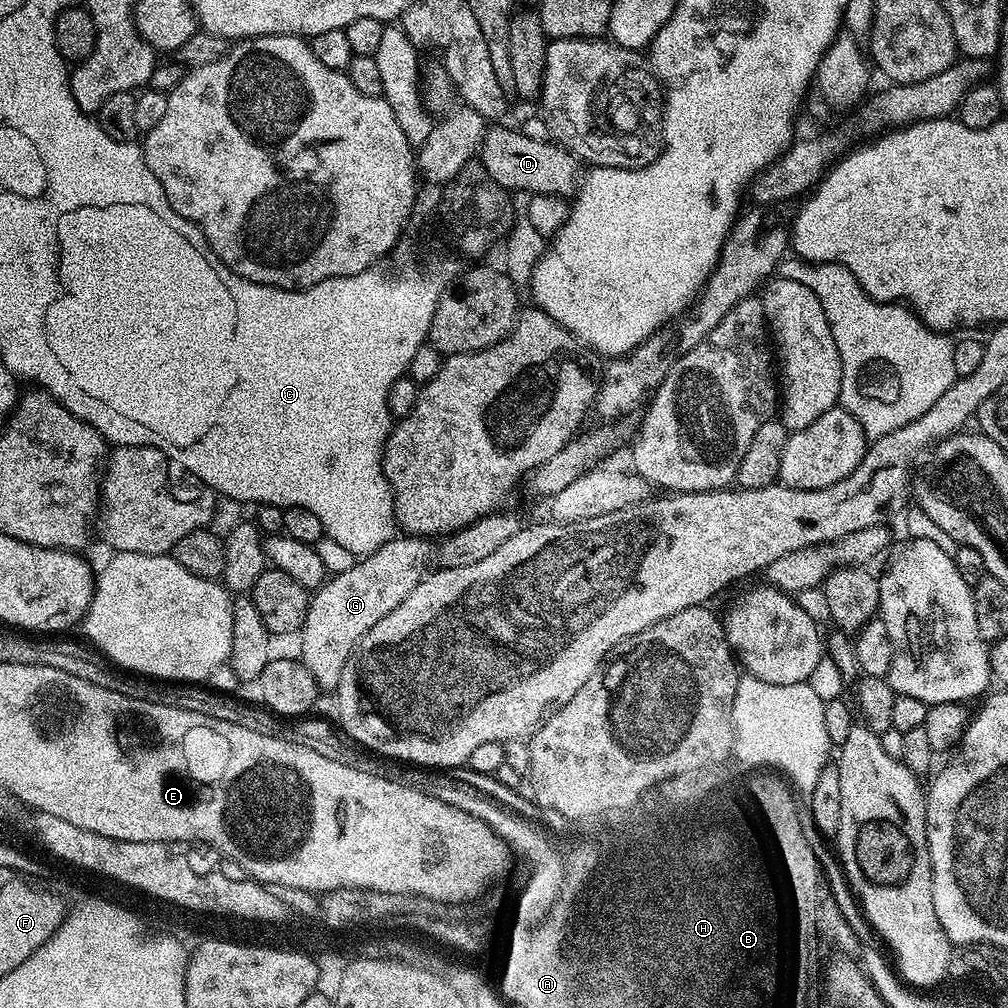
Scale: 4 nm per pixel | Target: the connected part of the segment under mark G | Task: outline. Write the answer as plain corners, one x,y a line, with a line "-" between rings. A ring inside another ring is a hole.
397,535
386,542
386,546
357,559
350,570
342,570
325,579
311,593
308,613
298,633
298,659
309,668
321,689
334,690
339,686
342,670
346,670
346,662
356,651
360,638
378,626
378,622
382,622
382,618
386,618
386,614
401,604
406,594
424,579
428,559
434,556
434,548
428,544
431,543
427,539
418,536

